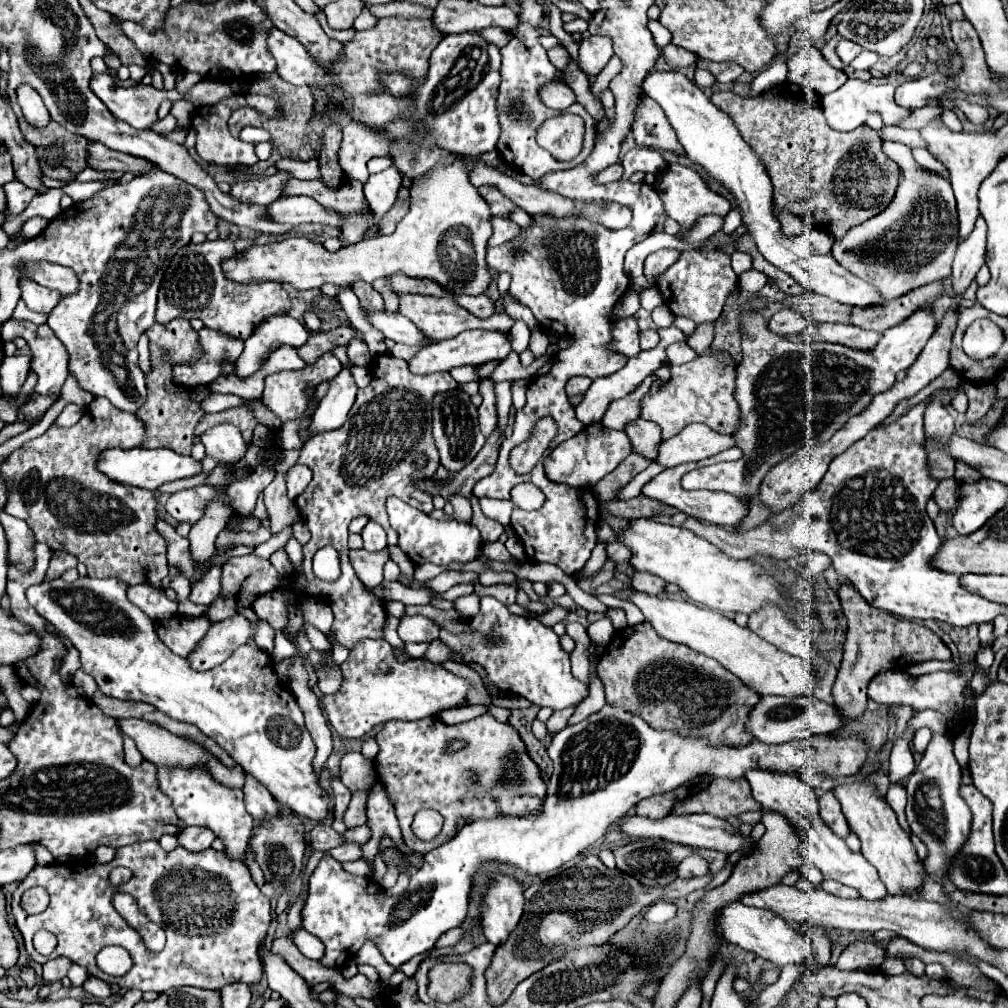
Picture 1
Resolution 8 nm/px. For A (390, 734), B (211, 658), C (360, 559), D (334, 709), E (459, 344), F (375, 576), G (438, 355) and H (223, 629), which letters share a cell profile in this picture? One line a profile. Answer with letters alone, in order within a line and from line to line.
A
B H
C F
D
E G

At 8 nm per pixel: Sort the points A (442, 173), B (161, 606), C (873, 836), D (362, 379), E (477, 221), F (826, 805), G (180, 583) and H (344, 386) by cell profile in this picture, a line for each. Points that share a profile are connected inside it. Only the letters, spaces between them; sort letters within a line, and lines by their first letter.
A E
B
C
D
F
G
H

